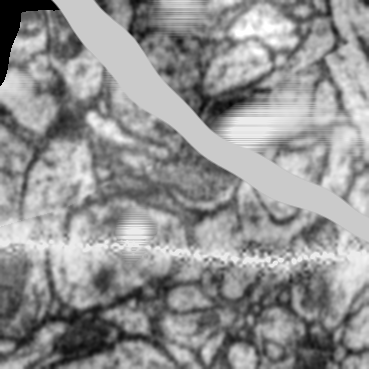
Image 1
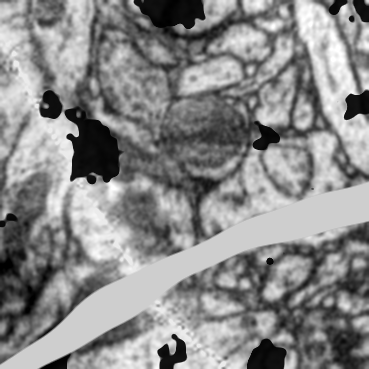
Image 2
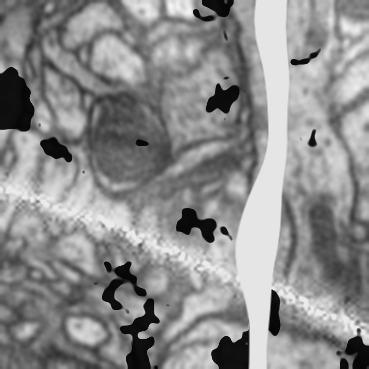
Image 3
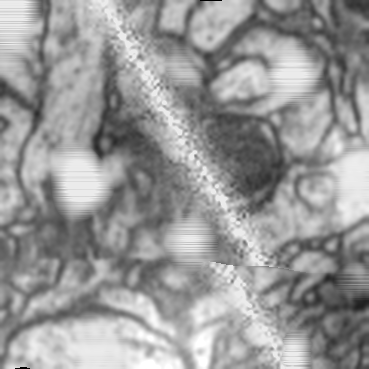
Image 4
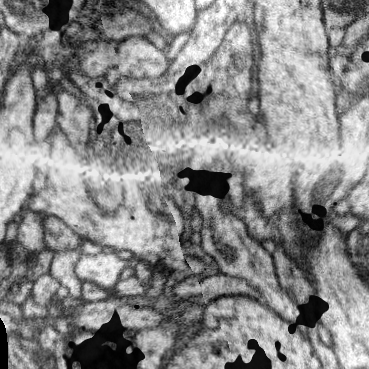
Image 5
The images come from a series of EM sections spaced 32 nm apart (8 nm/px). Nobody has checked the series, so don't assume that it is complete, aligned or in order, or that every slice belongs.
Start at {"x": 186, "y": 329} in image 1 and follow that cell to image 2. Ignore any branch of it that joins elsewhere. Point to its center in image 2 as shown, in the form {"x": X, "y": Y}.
{"x": 228, "y": 335}

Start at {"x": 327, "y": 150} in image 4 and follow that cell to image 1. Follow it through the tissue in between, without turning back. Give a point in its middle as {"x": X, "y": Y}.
{"x": 324, "y": 107}

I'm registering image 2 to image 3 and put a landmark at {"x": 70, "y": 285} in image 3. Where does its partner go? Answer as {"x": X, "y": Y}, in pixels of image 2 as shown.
{"x": 295, "y": 313}

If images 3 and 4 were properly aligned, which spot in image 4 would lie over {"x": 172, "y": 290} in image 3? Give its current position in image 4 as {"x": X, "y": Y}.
{"x": 163, "y": 288}

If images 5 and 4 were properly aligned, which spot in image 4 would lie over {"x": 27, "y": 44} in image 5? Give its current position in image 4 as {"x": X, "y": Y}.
{"x": 359, "y": 41}

